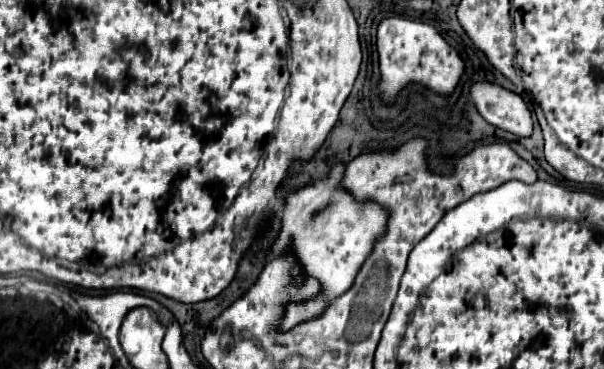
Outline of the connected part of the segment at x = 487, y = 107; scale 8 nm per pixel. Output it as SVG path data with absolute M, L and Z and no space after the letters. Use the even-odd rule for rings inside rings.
M492 83L472 85L472 101L478 113L494 127L500 127L518 137L532 135L532 115L518 93L502 89Z

